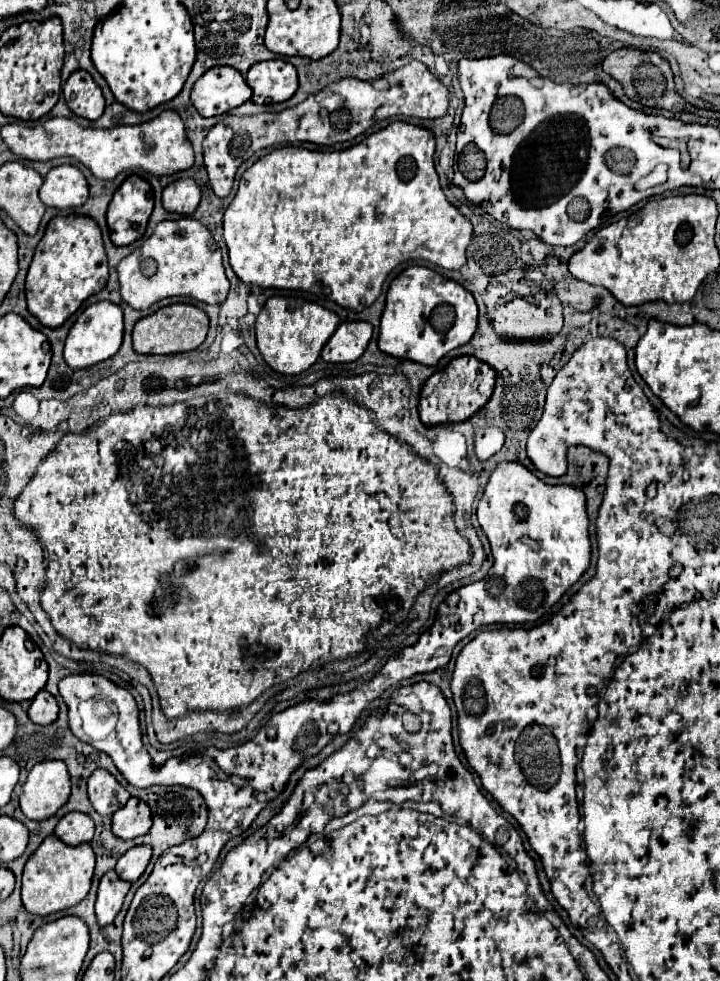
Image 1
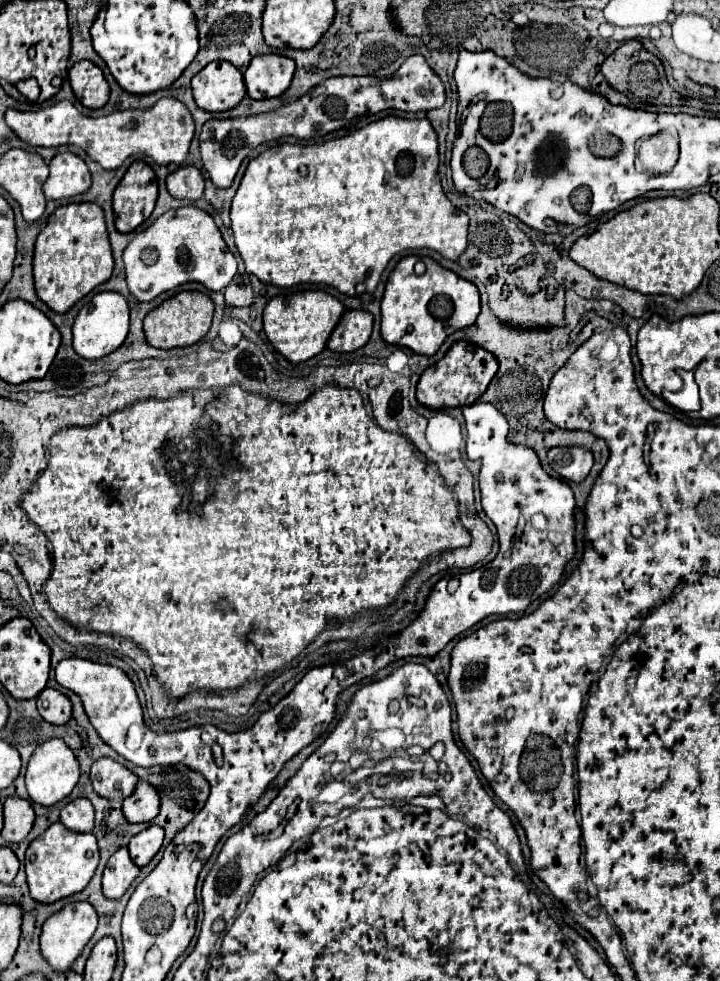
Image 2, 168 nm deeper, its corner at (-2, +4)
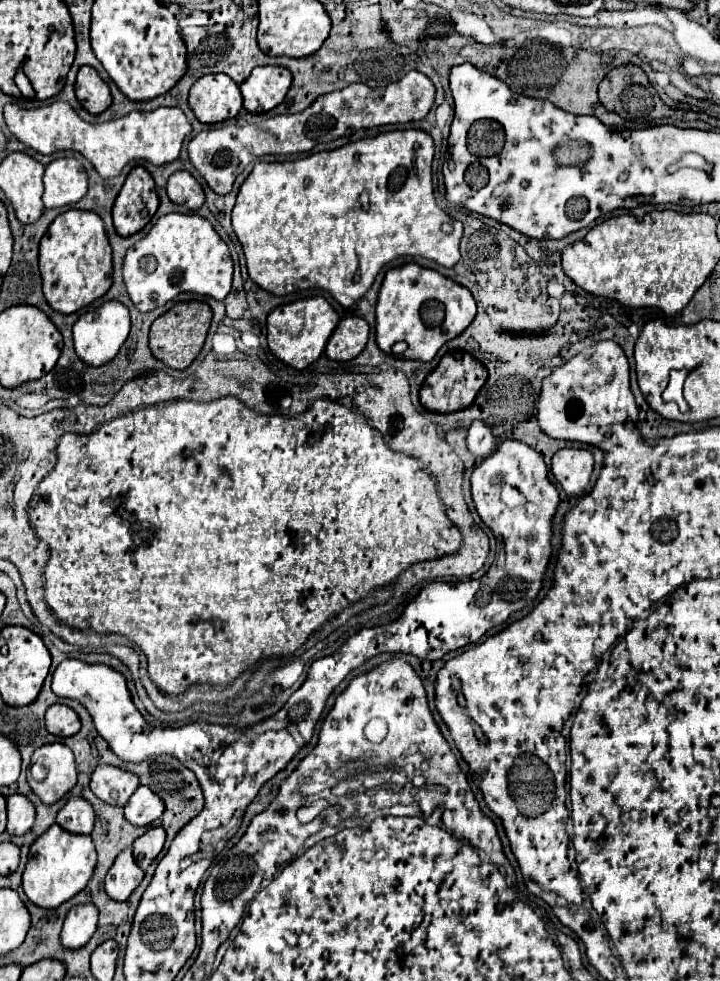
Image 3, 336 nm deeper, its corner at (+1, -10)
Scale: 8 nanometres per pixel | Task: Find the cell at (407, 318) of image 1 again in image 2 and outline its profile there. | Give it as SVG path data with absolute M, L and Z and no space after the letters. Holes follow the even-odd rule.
M404 256L388 276L382 298L382 338L388 344L410 348L416 354L434 356L446 336L454 330L468 328L480 314L478 288L440 266L428 256Z

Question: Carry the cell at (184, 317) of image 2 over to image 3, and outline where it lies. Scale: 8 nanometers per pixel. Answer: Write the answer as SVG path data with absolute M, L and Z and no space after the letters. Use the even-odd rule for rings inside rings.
M179 302L151 326L149 346L157 360L173 370L185 370L201 352L211 326L211 308L205 302Z

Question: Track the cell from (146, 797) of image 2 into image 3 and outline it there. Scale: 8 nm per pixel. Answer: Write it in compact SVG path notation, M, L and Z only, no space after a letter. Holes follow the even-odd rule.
M139 786L125 804L125 820L133 826L151 826L157 818L161 818L163 810L165 806L161 798L147 786Z

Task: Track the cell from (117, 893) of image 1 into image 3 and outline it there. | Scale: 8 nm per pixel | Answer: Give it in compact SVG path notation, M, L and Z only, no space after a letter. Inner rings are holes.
M131 848L123 850L105 876L105 892L109 898L123 902L141 884L143 870L135 864Z

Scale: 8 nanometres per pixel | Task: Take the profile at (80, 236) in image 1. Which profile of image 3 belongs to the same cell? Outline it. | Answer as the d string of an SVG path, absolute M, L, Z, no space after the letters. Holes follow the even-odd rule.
M87 210L59 214L41 238L39 270L45 300L59 314L73 314L101 298L111 286L111 246L101 218Z

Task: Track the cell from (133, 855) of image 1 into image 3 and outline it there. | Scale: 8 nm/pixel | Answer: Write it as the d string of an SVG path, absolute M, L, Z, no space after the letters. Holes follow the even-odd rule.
M151 828L133 844L133 858L141 866L141 870L147 870L147 866L159 856L161 848L165 844L165 830L163 828Z

